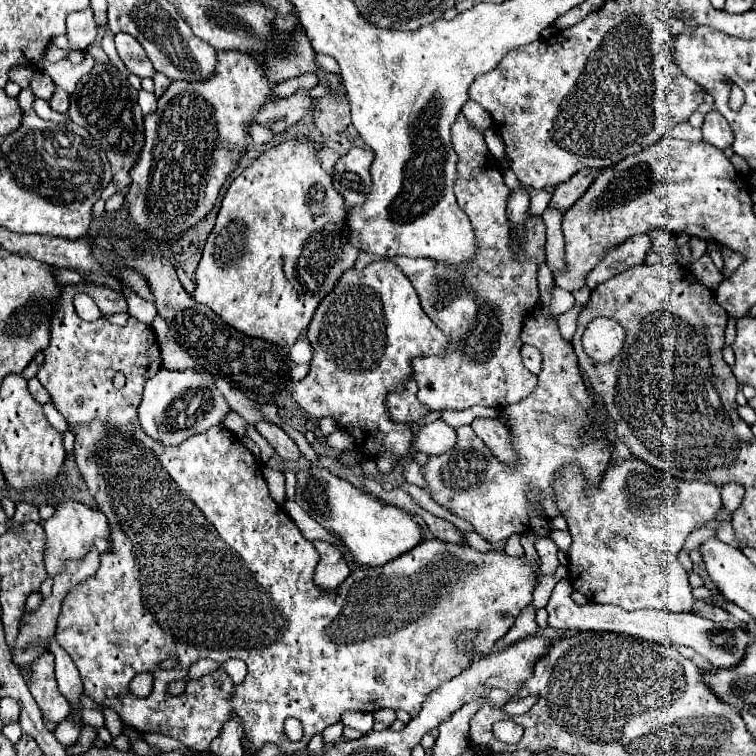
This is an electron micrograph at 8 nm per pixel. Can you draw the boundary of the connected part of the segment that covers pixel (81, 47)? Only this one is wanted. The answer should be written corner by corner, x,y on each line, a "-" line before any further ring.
91,9
77,11
67,17
67,39
73,51
87,51
87,47
95,41
97,27
91,15

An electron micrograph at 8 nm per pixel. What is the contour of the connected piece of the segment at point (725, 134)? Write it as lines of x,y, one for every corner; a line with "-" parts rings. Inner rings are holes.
711,109
705,115
705,123
703,123
703,139
711,145
715,145
717,149
727,149
733,143
733,129
729,127
727,119
717,111

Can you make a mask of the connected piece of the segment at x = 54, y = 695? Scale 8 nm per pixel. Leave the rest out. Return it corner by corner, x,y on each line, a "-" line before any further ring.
55,657
37,659
35,665
29,669
29,673
25,673
25,681
27,681
29,691
31,691
33,699
37,701
41,713
49,721
59,723
61,719
65,719
69,715
71,705
57,689
53,665
55,665

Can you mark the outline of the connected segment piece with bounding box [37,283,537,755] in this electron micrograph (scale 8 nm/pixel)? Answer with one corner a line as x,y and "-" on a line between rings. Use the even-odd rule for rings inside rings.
93,283
63,285
63,291
61,291
61,295
55,303
55,311
51,315
51,327
49,327
51,339
49,339
49,347
43,351
45,363
41,365
41,369
37,373
37,379
51,393
53,405
65,417
65,421
69,425
69,431
75,435
75,449
73,449
75,461
79,465
79,471
81,471
87,487
89,487
89,493
95,497
99,509
107,515
107,521
109,521
109,527
111,527
111,537
107,539
111,547
109,547
109,551
101,553
99,571
91,579
85,579
83,583
75,585
65,595
61,615
57,619
55,639
71,655
71,659
75,661
75,665
81,673
83,685
85,685
85,695
91,697
99,705
113,707
121,715
123,723
133,725
141,733
167,735
167,737
173,737
173,739
185,743
187,747
191,747
195,751
207,751
211,741
215,739
215,735
221,735
223,725
227,723
227,719
231,719
231,713
235,713
243,721
243,749
247,753
259,753
265,743
273,743
273,745
279,747
279,751
283,755
293,755
293,753
303,751
313,735
321,733
331,723
337,723
345,711
369,711
369,713
373,713
377,709
389,707
389,709
403,709
411,717
419,715
421,705
423,705
423,701
427,699
427,695
431,691
435,691
443,681
449,681
449,679
457,677
461,671
465,671
471,665
469,653
463,655
463,653
457,651
455,637
461,631
477,631
475,651
481,651
483,655
489,655
493,643
497,639
501,639
513,627
515,617
519,615
519,611
531,603
531,599
533,599
531,593
533,593
533,587
535,587
533,579
537,579
537,569
533,565
529,565
527,559
515,559
515,557
509,557
503,551
495,551
495,549
489,551
489,553
479,553
469,545
453,545
453,543
445,543
445,541
439,541
439,539
427,539
427,541
419,543
415,549
407,551
405,555
399,555
399,559
395,557
395,559
391,559
389,563
385,563
381,567
355,569
355,571
351,571
351,575
343,581
343,585
339,589
323,591
321,587
315,587
313,573
315,573
315,567
317,567
317,549
313,547
311,541
307,541
307,539
303,539
303,535
299,535
299,529
295,527
295,523
291,523
291,517
287,513
283,513
283,509
271,499
269,489
267,489
265,479
263,479
263,473
261,473
259,461
235,435
231,435
231,431
227,431
225,427
211,427
203,435
189,437
179,447
165,447
159,441
151,439
141,429
141,423
137,419
137,407
141,403
141,393
143,393
145,381
161,369
159,345
157,345
153,329
149,325
137,321
135,317
129,317
127,325
123,325
123,327
109,323
107,317
117,315
117,313
127,313
127,301
119,291
115,291
111,287
105,287
105,285
93,285
-
77,293
87,293
89,297
93,297
93,301
99,305
103,317
97,319
95,323
83,321
75,313
75,307
73,307
73,297
-
115,373
123,373
125,379
127,379
127,383
121,389
113,387
-
171,657
177,657
179,665
173,667
173,669
161,669
159,663
165,661
165,659
171,659
-
199,659
213,659
217,663
225,663
227,659
241,659
247,665
247,677
245,677
243,683
235,685
223,669
217,669
211,675
203,675
195,683
187,683
183,695
169,697
167,695
167,685
171,681
177,681
177,679
185,681
189,667
-
139,671
151,671
153,677
155,677
153,691
145,699
135,697
129,691
129,683
-
287,717
295,717
303,723
303,737
297,743
289,741
285,731
283,731
283,723
285,723

